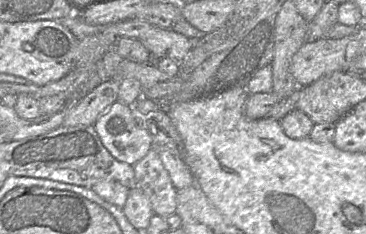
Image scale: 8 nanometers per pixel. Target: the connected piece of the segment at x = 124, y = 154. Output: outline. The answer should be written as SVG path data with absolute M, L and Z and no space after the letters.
M115 102L93 126L102 145L117 161L133 166L152 149L152 136L132 106Z

